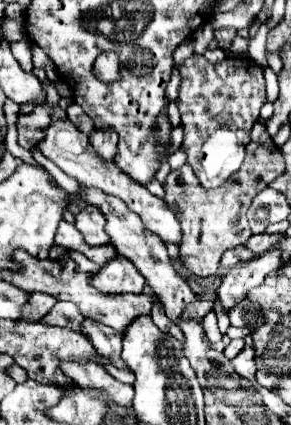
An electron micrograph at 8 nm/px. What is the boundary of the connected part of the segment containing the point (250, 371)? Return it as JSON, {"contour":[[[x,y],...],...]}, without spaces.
{"contour":[[[246,345],[232,361],[232,367],[236,369],[238,375],[246,377],[246,379],[254,379],[254,373],[256,373],[256,365],[254,365],[254,349],[250,345]]]}

